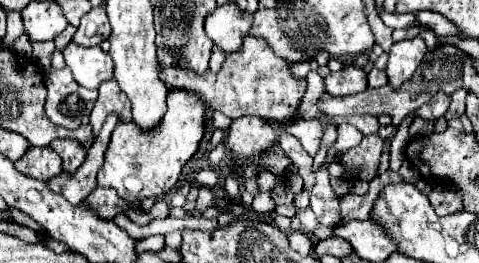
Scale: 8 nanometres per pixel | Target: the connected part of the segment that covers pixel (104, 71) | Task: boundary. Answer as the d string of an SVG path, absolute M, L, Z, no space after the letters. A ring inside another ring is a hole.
M71 41L63 49L63 55L75 81L87 89L97 89L113 77L113 61L101 47L79 47Z

